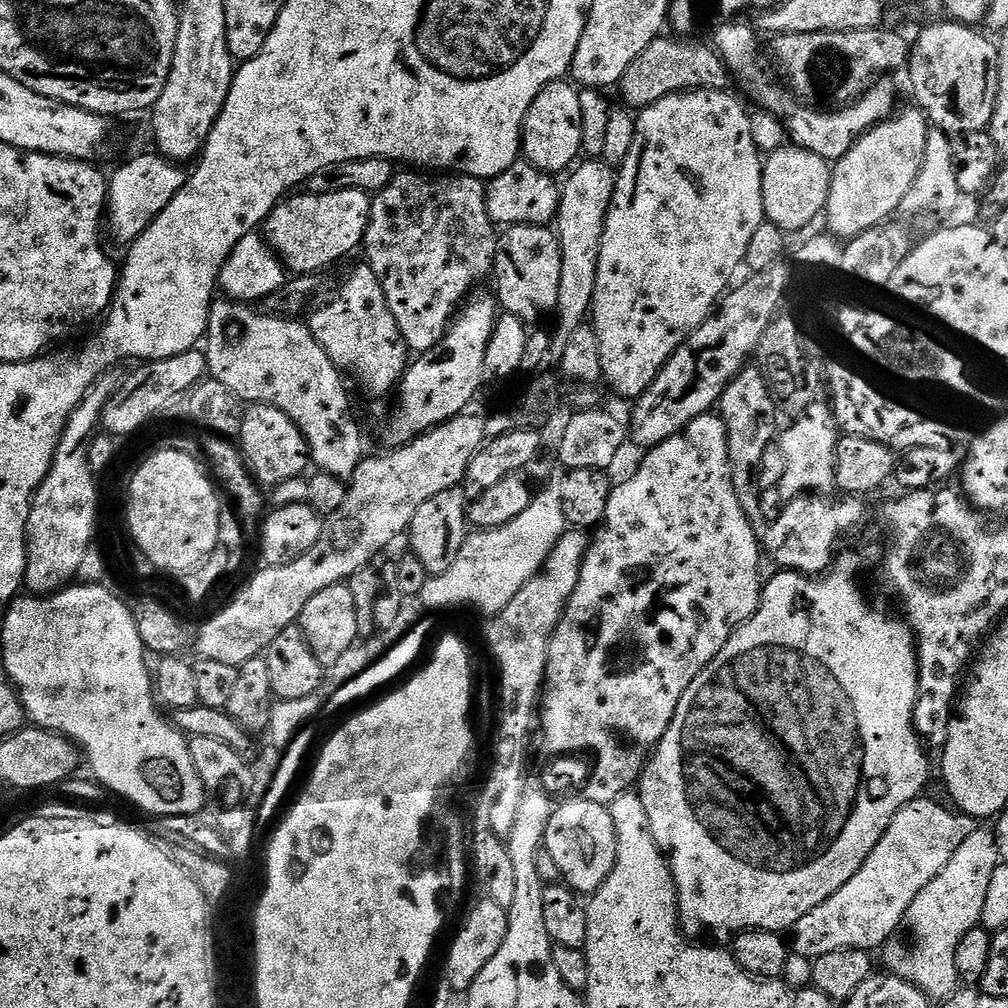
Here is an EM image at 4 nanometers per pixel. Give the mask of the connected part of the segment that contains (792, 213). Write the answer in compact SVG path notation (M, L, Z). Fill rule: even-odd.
M785 146L771 153L763 161L764 177L762 178L762 198L764 199L764 214L769 224L776 224L786 234L792 234L807 224L816 220L816 215L823 213L828 206L828 195L830 194L830 182L832 181L832 170L829 161L818 158L805 148Z

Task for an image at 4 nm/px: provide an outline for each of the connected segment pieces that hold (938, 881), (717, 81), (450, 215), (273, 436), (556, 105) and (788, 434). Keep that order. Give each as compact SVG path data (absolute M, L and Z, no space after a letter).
M980 826L970 838L966 838L949 864L910 902L906 928L912 931L912 945L909 948L888 946L883 949L884 964L888 967L885 969L891 975L901 976L929 994L948 994L957 987L956 947L971 928L980 924L990 874L1001 863L996 833L989 829L987 832L985 828Z
M661 34L656 37L654 42L650 42L650 46L646 46L646 50L642 50L642 54L638 54L638 58L634 58L634 62L630 62L630 67L626 69L626 74L622 74L618 85L618 93L620 92L621 98L626 102L624 104L629 109L643 110L649 108L654 102L672 96L675 92L699 92L701 90L722 92L729 87L729 68L724 64L724 59L711 43L705 42L703 44L700 40L688 40L692 38L676 39L680 40L671 40L668 34Z
M400 171L393 175L381 192L371 197L370 222L366 226L362 253L370 270L378 274L378 282L386 294L390 314L394 314L394 322L398 322L398 330L409 349L419 354L433 348L448 333L448 325L473 295L472 287L493 275L498 228L486 210L488 194L485 181L477 176Z
M249 403L245 407L238 447L244 453L248 471L264 486L281 484L295 476L304 476L307 468L310 468L308 443L302 430L286 414L282 414L282 410L269 404Z
M564 78L555 80L534 98L524 119L522 156L538 170L553 174L567 173L581 159L582 102L575 83Z
M815 402L800 417L779 433L782 458L786 458L786 474L782 474L779 490L785 501L805 494L828 494L836 488L836 444L841 433L836 427L831 403Z

